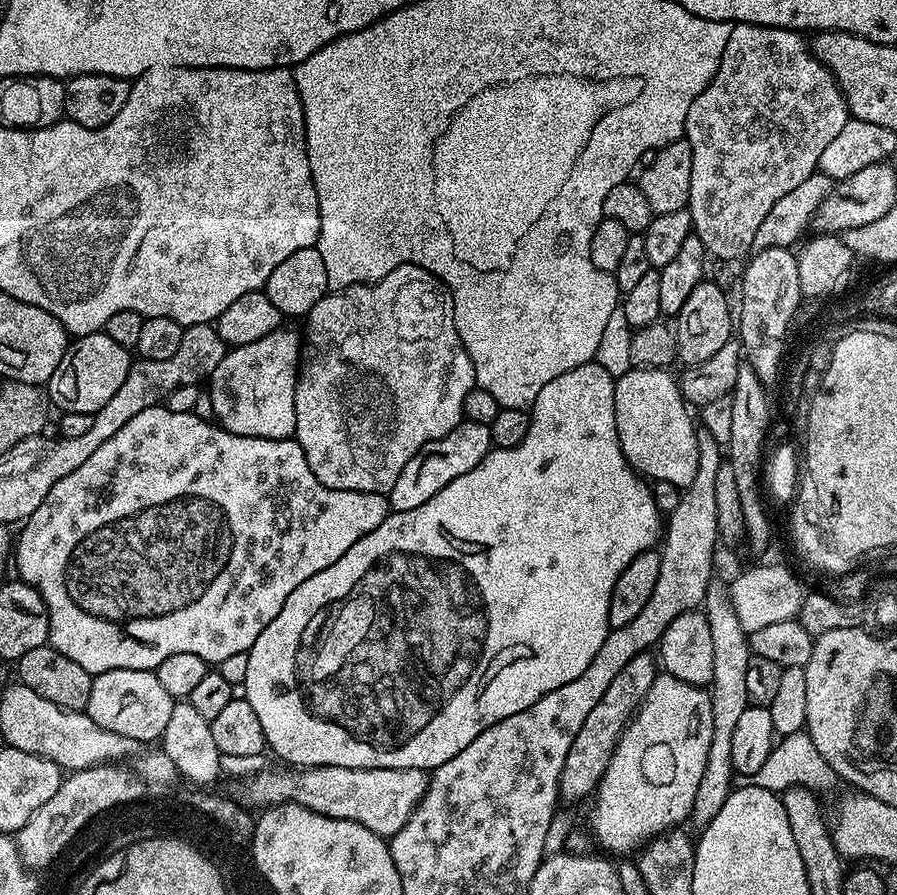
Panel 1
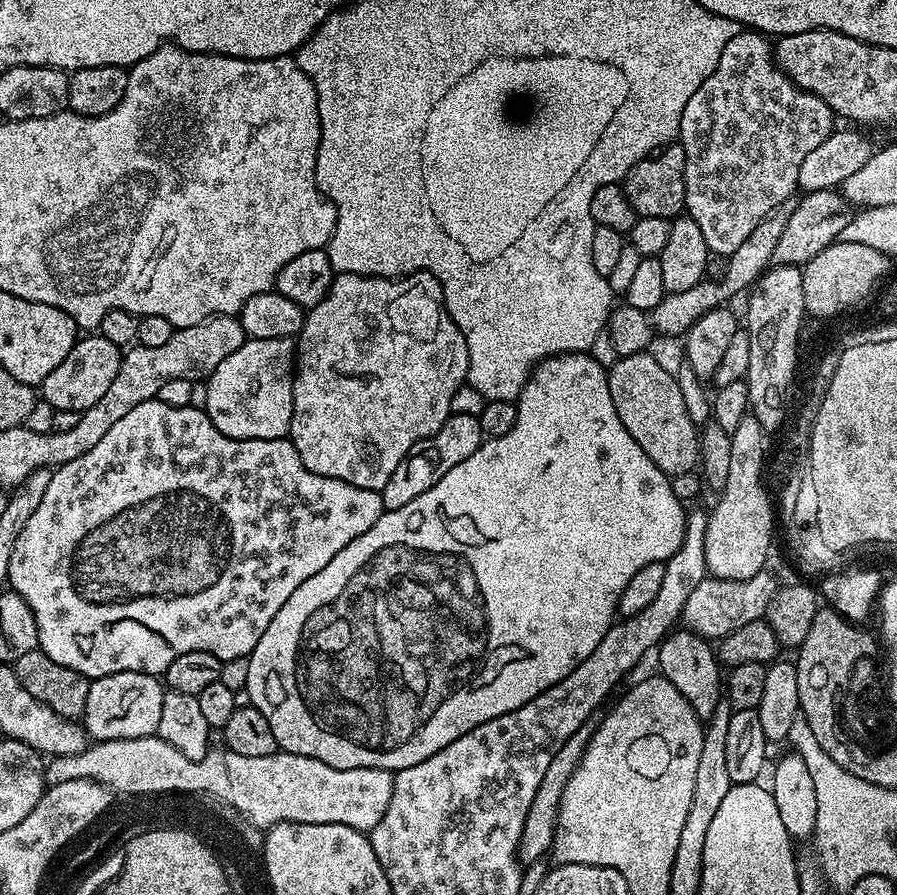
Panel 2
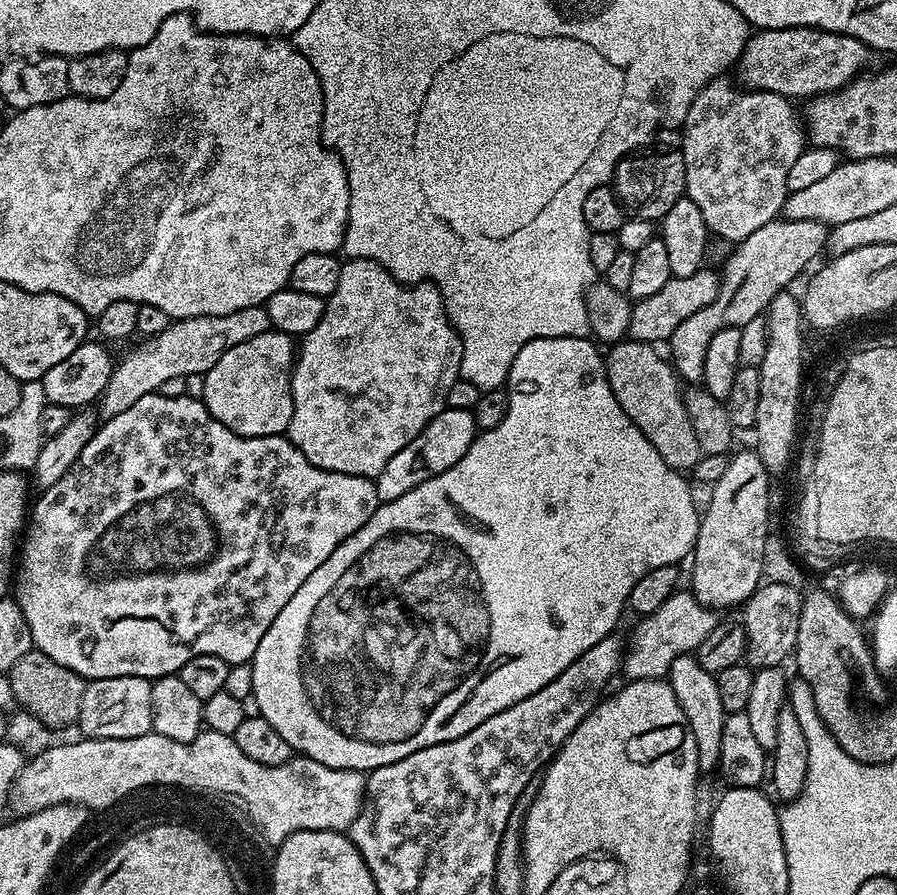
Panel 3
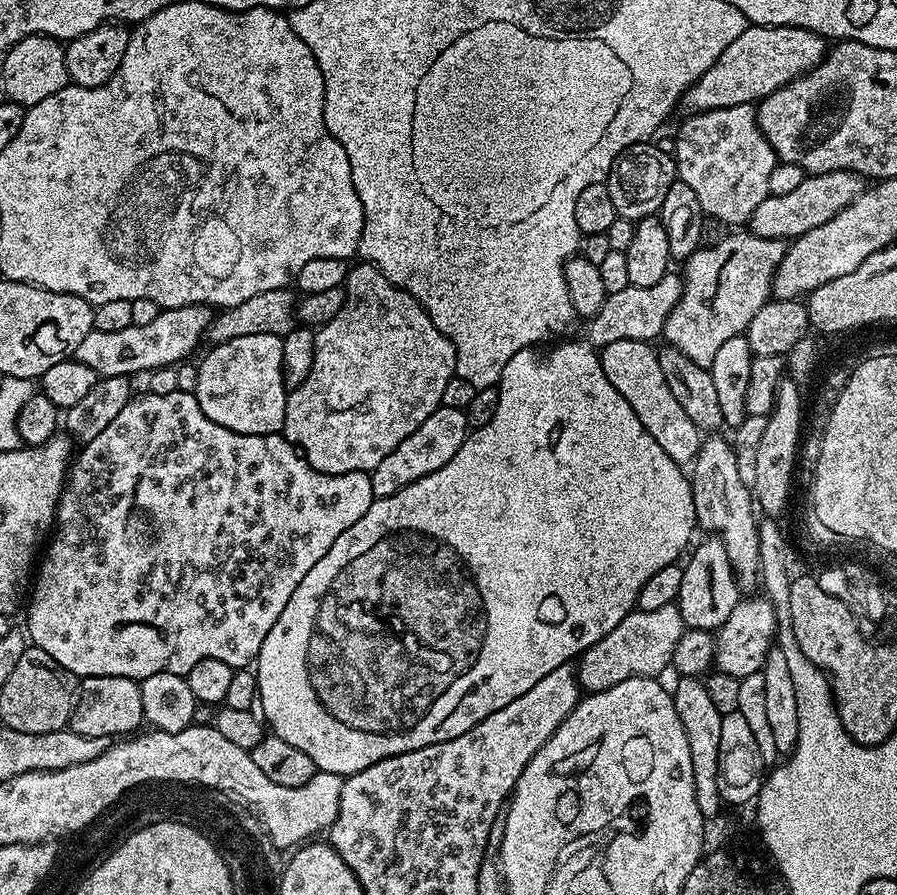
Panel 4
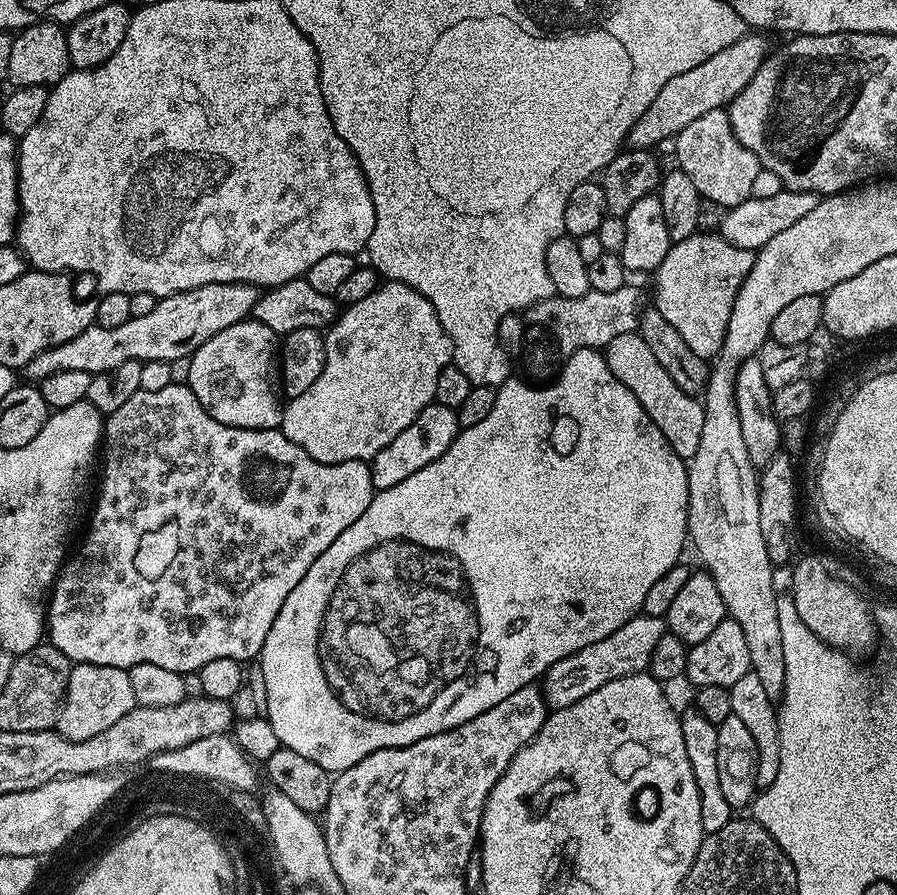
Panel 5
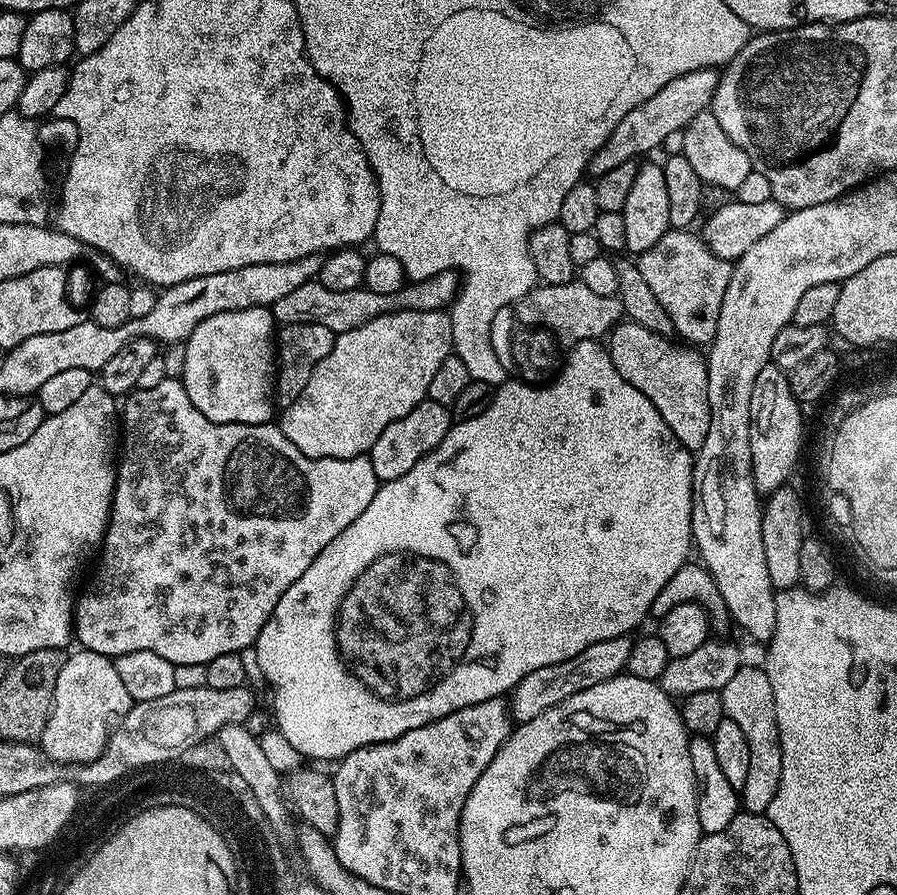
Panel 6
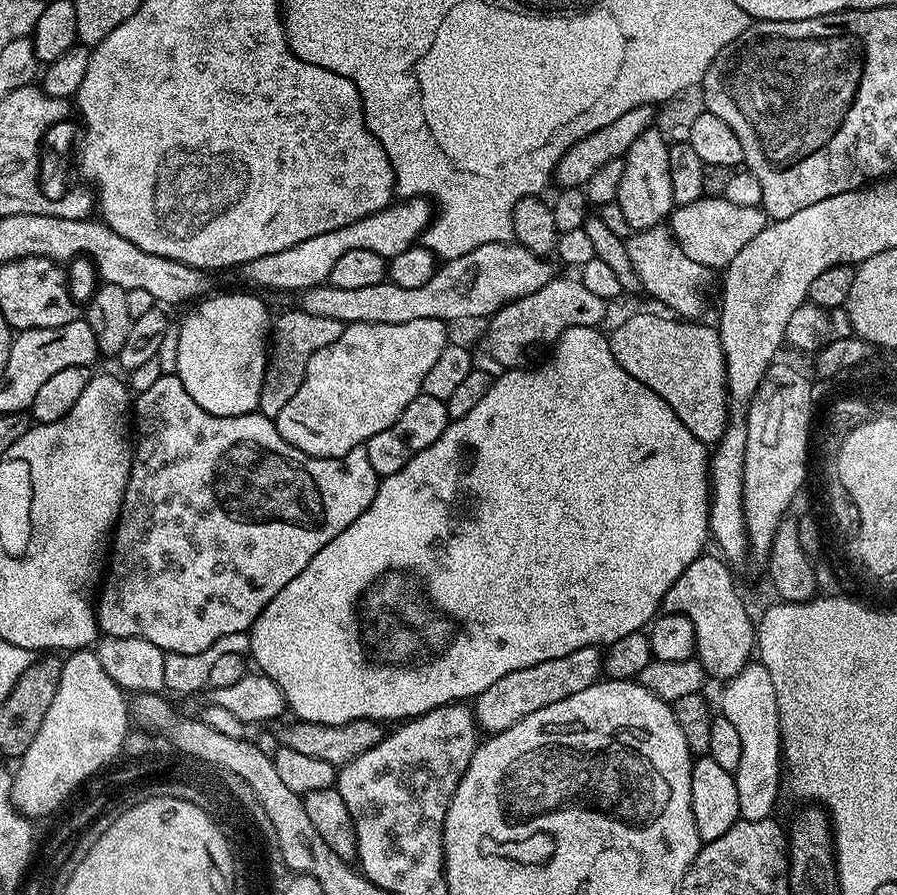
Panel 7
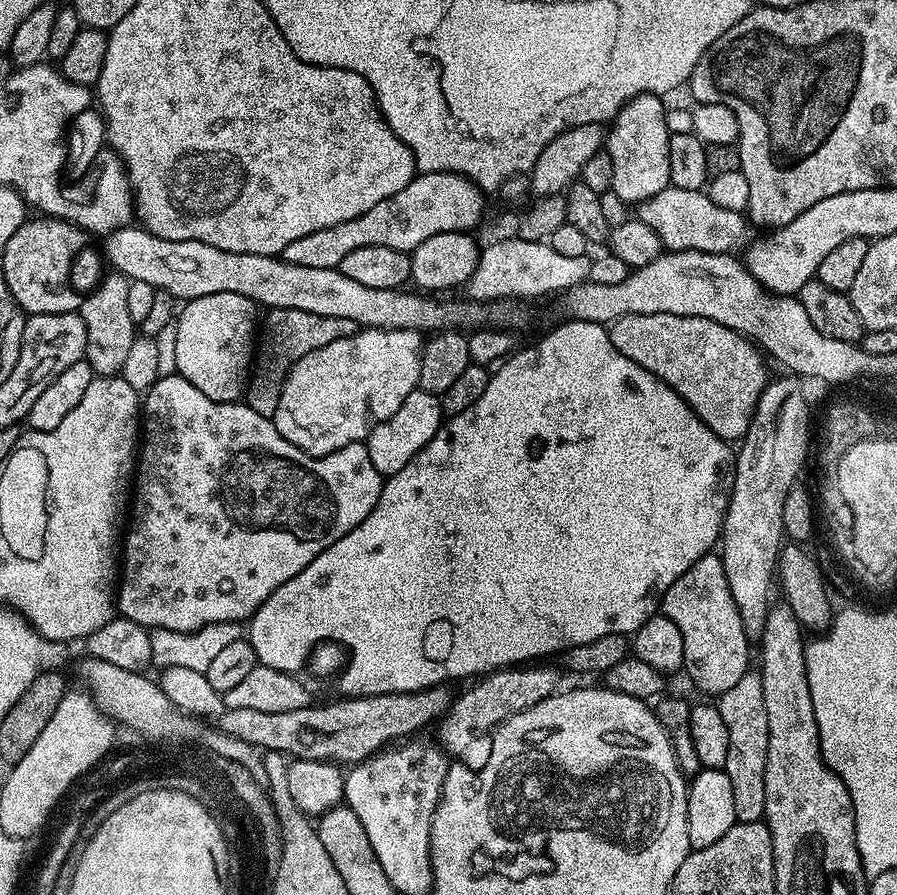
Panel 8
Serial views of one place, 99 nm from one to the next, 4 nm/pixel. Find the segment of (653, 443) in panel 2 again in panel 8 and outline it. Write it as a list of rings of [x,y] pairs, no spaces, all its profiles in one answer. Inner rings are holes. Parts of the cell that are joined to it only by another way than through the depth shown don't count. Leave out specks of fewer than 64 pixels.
[[[630,314],[613,320],[608,328],[608,337],[614,346],[630,362],[638,362],[646,370],[653,372],[662,382],[672,387],[723,440],[739,442],[743,440],[752,421],[758,398],[770,383],[768,368],[764,365],[766,356],[749,337],[730,330],[710,318],[694,318],[678,314]]]

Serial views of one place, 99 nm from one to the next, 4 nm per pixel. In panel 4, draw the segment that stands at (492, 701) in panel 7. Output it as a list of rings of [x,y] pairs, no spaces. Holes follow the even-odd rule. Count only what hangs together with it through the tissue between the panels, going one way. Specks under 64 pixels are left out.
[[[675,603],[659,610],[633,610],[610,634],[606,634],[594,646],[590,646],[575,661],[576,680],[585,693],[610,690],[618,682],[635,676],[659,677],[659,672],[669,671],[674,656],[674,646],[686,631],[682,614]]]

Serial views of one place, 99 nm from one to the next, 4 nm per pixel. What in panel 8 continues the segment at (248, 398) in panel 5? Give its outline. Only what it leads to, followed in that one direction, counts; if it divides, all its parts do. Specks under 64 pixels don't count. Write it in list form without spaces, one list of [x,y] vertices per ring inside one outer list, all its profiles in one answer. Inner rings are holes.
[[[206,294],[202,298],[187,301],[175,317],[175,340],[170,347],[171,359],[178,375],[186,378],[190,386],[198,386],[198,390],[202,390],[202,394],[214,402],[231,404],[239,401],[245,395],[250,369],[254,364],[254,341],[258,336],[256,312],[257,305],[242,294]]]

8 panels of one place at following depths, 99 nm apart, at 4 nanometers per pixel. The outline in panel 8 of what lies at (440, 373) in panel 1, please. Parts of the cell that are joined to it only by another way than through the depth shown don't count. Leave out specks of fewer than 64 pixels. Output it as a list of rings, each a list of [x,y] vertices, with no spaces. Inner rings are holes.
[[[365,328],[356,331],[353,336],[338,338],[318,350],[310,350],[310,354],[306,354],[292,367],[286,382],[282,386],[282,398],[278,398],[278,410],[270,418],[272,423],[276,425],[278,434],[282,434],[282,438],[286,438],[286,442],[298,446],[304,452],[309,452],[311,456],[325,456],[347,444],[359,444],[367,441],[374,425],[381,424],[386,418],[390,418],[390,414],[394,414],[394,410],[398,410],[398,406],[402,406],[402,402],[406,402],[406,394],[417,391],[420,382],[420,353],[424,351],[424,346],[425,341],[422,339],[421,333],[414,330]]]

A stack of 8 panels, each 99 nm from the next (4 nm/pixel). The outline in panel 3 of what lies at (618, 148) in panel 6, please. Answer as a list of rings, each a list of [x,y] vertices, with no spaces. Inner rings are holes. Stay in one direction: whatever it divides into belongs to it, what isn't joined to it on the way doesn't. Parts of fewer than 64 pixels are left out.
[[[766,28],[748,37],[738,61],[739,83],[748,90],[773,92],[789,98],[824,96],[828,92],[839,92],[861,75],[869,67],[868,55],[870,49],[867,44],[858,38],[839,36],[837,32],[824,32],[820,28]]]

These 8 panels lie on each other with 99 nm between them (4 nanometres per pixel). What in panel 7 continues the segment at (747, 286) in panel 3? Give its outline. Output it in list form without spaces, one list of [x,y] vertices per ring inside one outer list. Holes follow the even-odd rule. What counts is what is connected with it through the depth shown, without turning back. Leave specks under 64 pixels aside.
[[[671,227],[647,228],[641,232],[632,232],[625,239],[626,254],[630,254],[630,263],[640,279],[640,287],[649,292],[660,304],[665,304],[673,317],[682,320],[699,321],[708,304],[708,287],[712,284],[713,269],[707,264],[694,262],[683,252],[682,246],[672,235]]]

